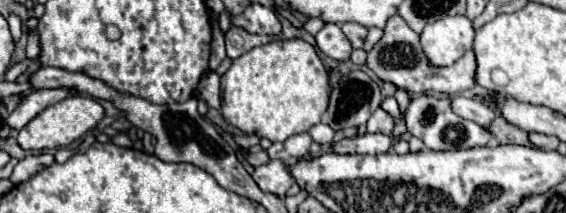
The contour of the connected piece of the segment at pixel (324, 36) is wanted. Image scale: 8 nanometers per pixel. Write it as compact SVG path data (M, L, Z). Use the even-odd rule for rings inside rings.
M328 23L324 25L324 29L316 35L316 43L320 47L320 51L324 55L328 55L334 61L350 61L350 53L352 53L352 45L346 39L346 35L342 33L340 25Z

